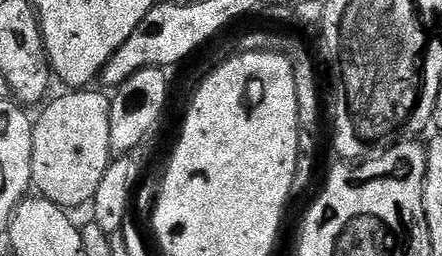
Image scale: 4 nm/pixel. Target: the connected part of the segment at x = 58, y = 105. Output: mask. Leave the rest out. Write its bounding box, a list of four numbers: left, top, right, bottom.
[32,89,113,209]

